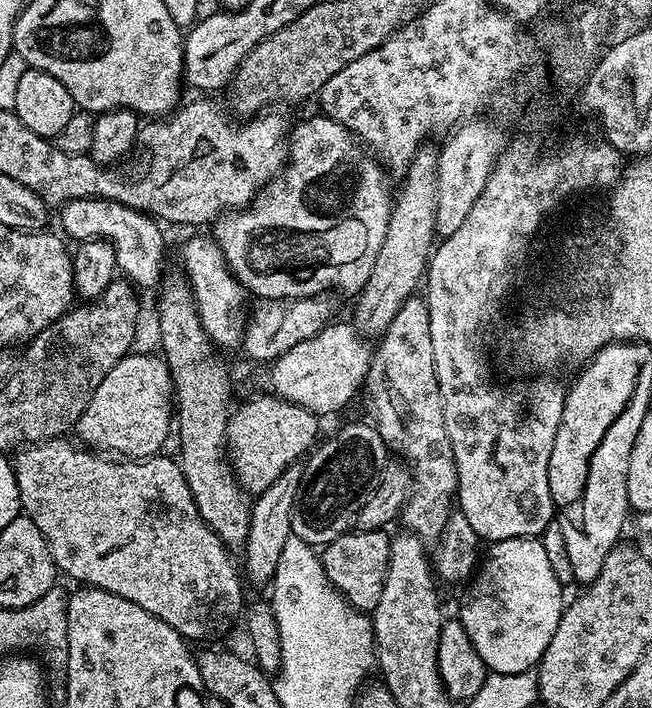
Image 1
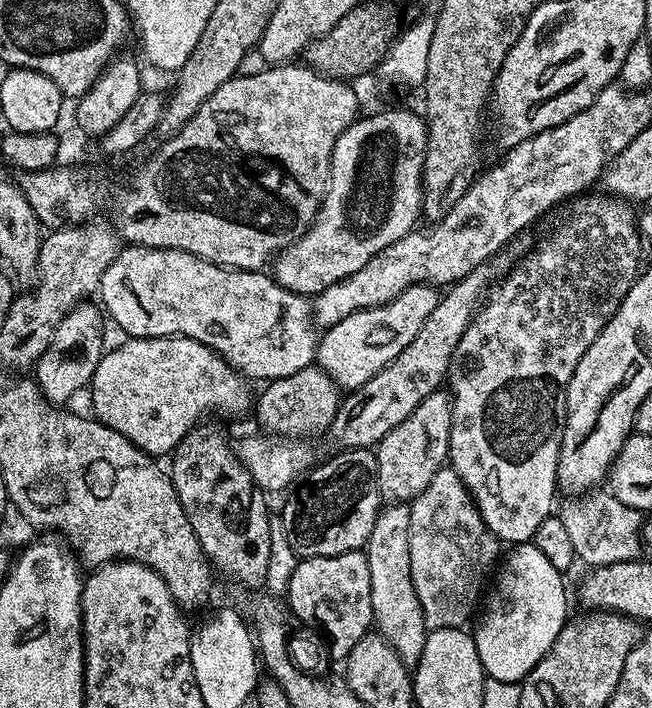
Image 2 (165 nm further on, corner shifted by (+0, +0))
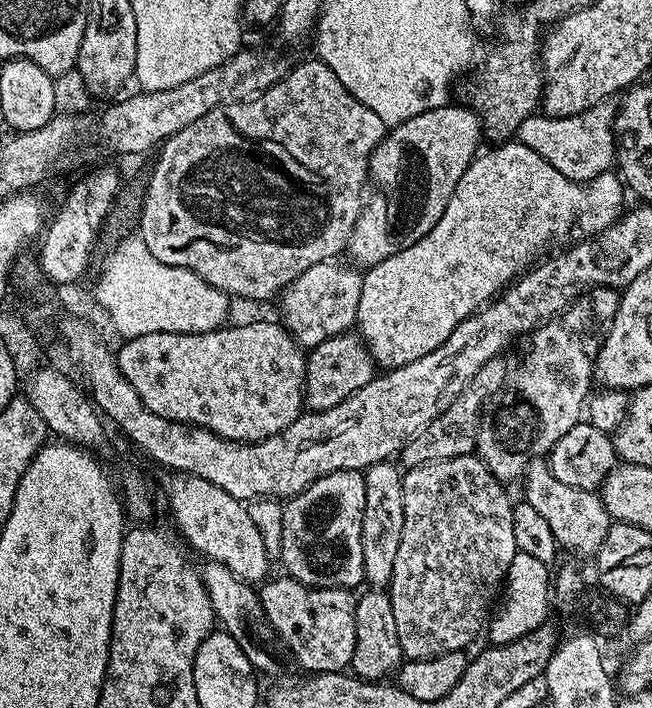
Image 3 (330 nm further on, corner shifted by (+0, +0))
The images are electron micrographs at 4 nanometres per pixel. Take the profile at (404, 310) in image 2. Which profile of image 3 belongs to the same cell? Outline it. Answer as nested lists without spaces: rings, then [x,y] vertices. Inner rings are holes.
[[[500,142],[492,146],[489,152],[483,152],[481,151],[473,159],[472,165],[462,174],[462,178],[458,178],[458,186],[454,186],[454,194],[450,194],[450,202],[446,202],[446,210],[442,210],[442,218],[438,218],[438,222],[430,230],[430,234],[426,234],[418,242],[414,242],[414,246],[410,246],[382,262],[378,262],[373,268],[367,269],[363,273],[362,298],[358,298],[358,314],[356,315],[355,327],[358,329],[358,335],[363,340],[364,346],[372,356],[373,361],[381,369],[401,368],[418,358],[426,358],[426,354],[430,354],[430,350],[438,350],[438,346],[442,346],[442,342],[446,342],[450,338],[450,334],[454,334],[456,327],[465,318],[483,308],[497,293],[513,283],[518,274],[523,274],[533,267],[549,251],[547,248],[551,244],[556,244],[559,240],[566,239],[571,234],[572,227],[575,224],[584,231],[581,233],[595,234],[610,227],[612,223],[620,219],[625,211],[624,196],[626,197],[626,188],[622,183],[621,177],[615,171],[606,171],[598,174],[593,180],[580,183],[566,178],[546,158],[540,157],[530,147],[517,142]]]

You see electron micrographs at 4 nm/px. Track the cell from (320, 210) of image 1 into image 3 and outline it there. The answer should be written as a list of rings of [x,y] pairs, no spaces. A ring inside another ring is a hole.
[[[468,106],[452,107],[426,110],[426,114],[418,114],[418,118],[410,118],[395,125],[370,154],[368,159],[370,191],[367,193],[366,203],[360,209],[346,247],[346,256],[349,256],[347,259],[353,265],[364,270],[373,268],[378,262],[414,246],[414,242],[430,234],[438,218],[442,218],[442,210],[446,210],[446,202],[450,202],[450,194],[454,194],[458,178],[462,178],[462,174],[472,165],[481,147],[480,136],[482,140],[482,125],[475,111]]]

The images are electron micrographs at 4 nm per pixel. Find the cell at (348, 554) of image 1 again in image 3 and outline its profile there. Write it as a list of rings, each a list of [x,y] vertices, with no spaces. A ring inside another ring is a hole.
[[[280,574],[277,580],[269,579],[258,588],[258,608],[264,611],[270,627],[276,636],[292,651],[292,656],[308,674],[317,672],[342,672],[351,665],[354,658],[354,610],[356,596],[346,588],[307,588],[287,574]]]

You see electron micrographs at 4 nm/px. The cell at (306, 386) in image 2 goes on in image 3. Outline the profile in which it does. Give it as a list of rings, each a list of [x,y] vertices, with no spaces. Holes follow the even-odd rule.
[[[346,331],[341,336],[326,338],[326,342],[311,349],[306,356],[304,403],[307,411],[321,412],[330,406],[338,406],[338,402],[350,398],[354,390],[366,386],[366,382],[370,382],[377,372],[377,365],[359,335]]]

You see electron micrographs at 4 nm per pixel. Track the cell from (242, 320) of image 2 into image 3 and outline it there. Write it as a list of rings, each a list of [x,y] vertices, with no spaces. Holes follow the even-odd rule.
[[[340,263],[315,264],[310,270],[302,270],[278,297],[284,327],[305,350],[317,348],[326,338],[341,336],[355,325],[364,277],[355,267]]]

